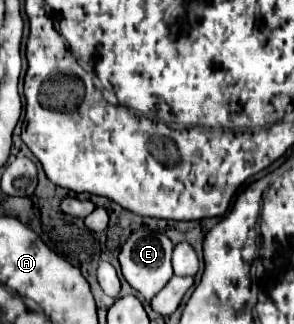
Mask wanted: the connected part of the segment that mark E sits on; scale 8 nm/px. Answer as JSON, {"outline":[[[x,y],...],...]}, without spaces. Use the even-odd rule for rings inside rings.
{"outline":[[[140,229],[130,235],[130,239],[124,243],[120,251],[120,265],[122,265],[122,275],[124,279],[146,299],[150,301],[160,289],[166,287],[168,279],[172,279],[172,241],[164,233],[154,233],[148,229]]]}

